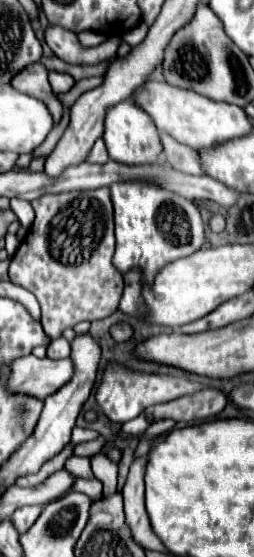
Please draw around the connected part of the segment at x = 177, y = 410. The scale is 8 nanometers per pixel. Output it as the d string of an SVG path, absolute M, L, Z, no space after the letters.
M214 388L208 390L200 390L196 394L172 400L172 402L164 402L164 404L156 404L148 410L144 410L136 420L130 420L126 424L122 424L122 432L134 436L140 436L152 422L164 420L164 418L172 418L176 422L198 422L202 418L210 418L216 416L218 412L222 412L226 406L226 396Z

